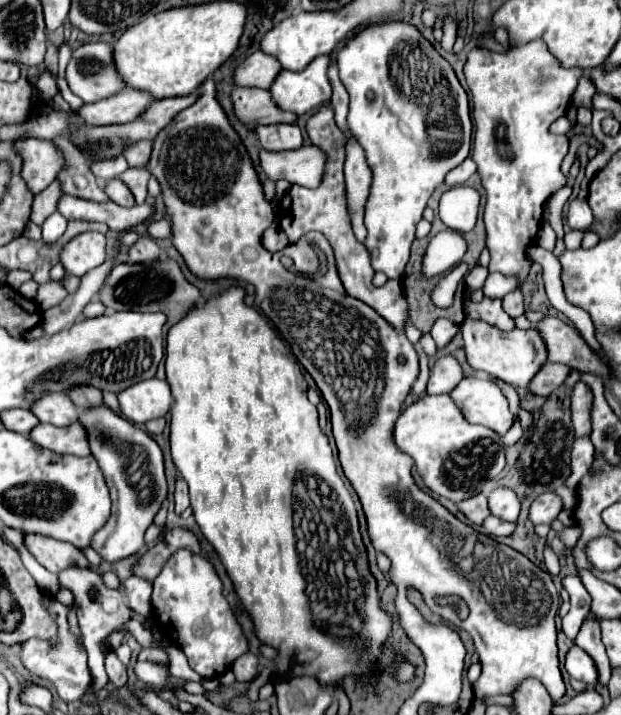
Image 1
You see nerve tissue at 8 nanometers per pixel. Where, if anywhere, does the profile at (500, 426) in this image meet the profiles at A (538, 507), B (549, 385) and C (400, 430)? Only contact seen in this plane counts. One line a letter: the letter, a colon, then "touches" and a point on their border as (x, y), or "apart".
A: apart
B: apart
C: touches (471, 422)

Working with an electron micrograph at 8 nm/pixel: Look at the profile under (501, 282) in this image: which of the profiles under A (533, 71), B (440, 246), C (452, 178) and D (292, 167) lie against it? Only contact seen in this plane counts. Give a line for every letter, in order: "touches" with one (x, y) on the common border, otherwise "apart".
A: touches (507, 275)
B: apart
C: apart
D: apart

